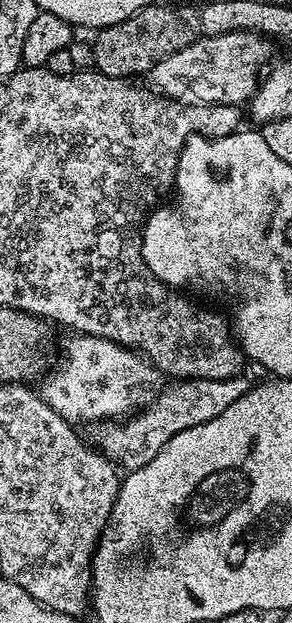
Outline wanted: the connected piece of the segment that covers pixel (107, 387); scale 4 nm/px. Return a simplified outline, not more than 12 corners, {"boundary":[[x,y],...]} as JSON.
{"boundary":[[77,333],[41,380],[75,425],[129,416],[153,363]]}

